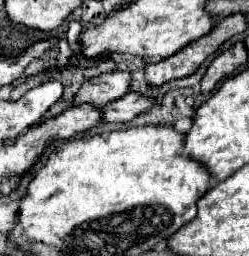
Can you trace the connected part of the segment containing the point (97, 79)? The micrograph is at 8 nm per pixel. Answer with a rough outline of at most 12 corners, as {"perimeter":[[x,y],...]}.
{"perimeter":[[130,72],[94,76],[74,104],[100,106],[130,92]]}

